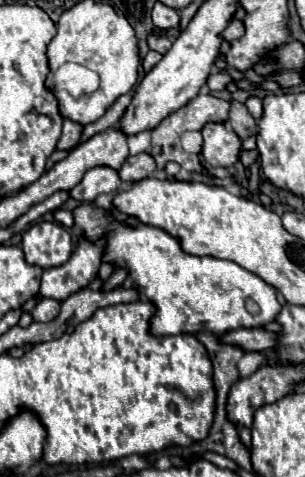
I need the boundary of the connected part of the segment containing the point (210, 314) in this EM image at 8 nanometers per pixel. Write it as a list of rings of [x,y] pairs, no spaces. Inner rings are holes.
[[[80,204],[74,210],[74,224],[88,240],[98,240],[100,236],[108,240],[104,260],[112,262],[116,268],[128,266],[124,284],[136,288],[140,294],[144,292],[144,296],[156,306],[156,316],[152,318],[152,334],[156,336],[184,332],[196,334],[200,330],[226,334],[238,328],[262,328],[274,322],[282,310],[278,290],[260,276],[228,260],[186,254],[180,240],[170,236],[166,230],[144,224],[128,228],[118,222],[116,216],[108,216],[102,208],[90,204]],[[246,300],[254,300],[260,306],[260,312],[250,314],[246,310]]]

